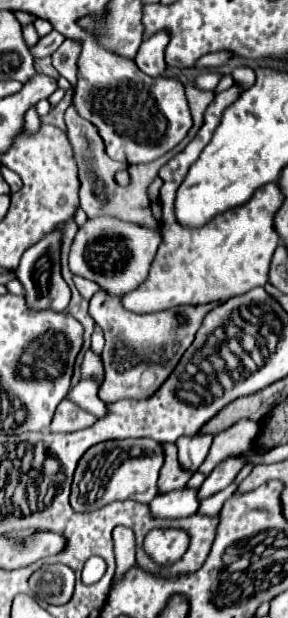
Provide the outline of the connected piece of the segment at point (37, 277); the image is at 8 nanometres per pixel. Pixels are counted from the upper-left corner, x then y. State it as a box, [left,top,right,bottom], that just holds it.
[16,231,70,311]

